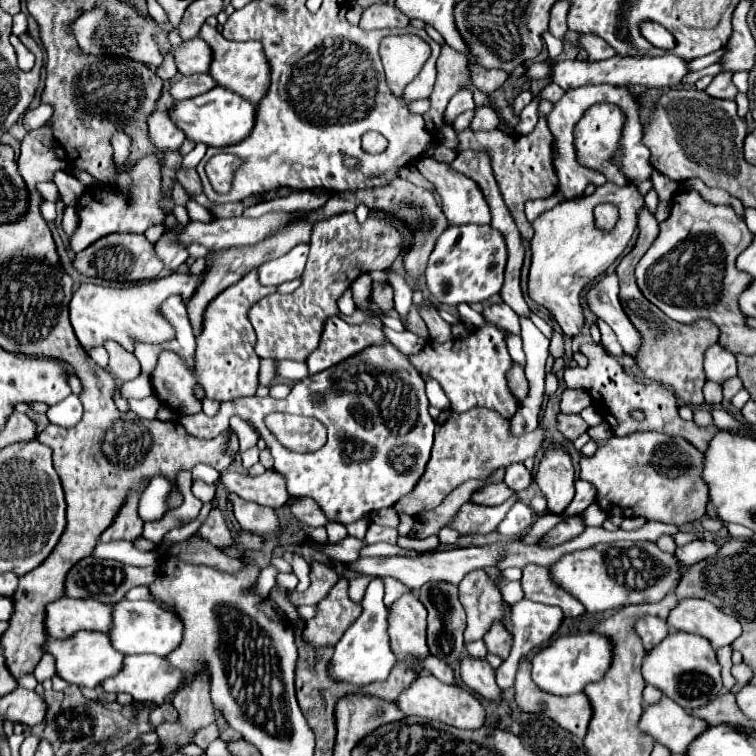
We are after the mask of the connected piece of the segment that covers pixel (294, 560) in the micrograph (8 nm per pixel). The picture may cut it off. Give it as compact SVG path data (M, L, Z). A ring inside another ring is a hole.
M284 552L282 558L292 566L292 572L300 580L300 584L296 586L296 590L306 590L308 582L310 582L310 578L308 578L308 562L300 554L294 554L294 552Z

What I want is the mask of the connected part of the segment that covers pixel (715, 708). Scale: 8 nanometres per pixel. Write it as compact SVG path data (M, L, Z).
M720 694L706 706L700 706L690 712L692 716L704 720L708 726L718 726L718 724L730 724L730 726L749 727L749 720L742 716L742 712L736 706L734 694Z

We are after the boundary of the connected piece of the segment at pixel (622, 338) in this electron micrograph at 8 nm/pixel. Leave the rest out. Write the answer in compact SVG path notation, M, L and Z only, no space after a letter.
M606 274L586 292L586 306L598 320L604 320L614 330L624 352L628 356L634 356L636 346L640 344L640 336L636 334L634 326L628 322L628 318L622 312L622 306L618 302L616 274Z

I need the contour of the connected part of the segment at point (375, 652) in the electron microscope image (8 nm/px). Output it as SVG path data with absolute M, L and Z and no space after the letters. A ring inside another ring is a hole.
M376 578L366 586L364 598L360 602L362 604L360 618L346 630L346 634L340 638L340 642L334 648L334 656L328 664L328 676L332 682L348 682L354 686L366 686L366 684L388 678L388 674L396 662L396 656L390 650L388 634L386 634L388 610L384 606L382 598L384 598L384 586Z

